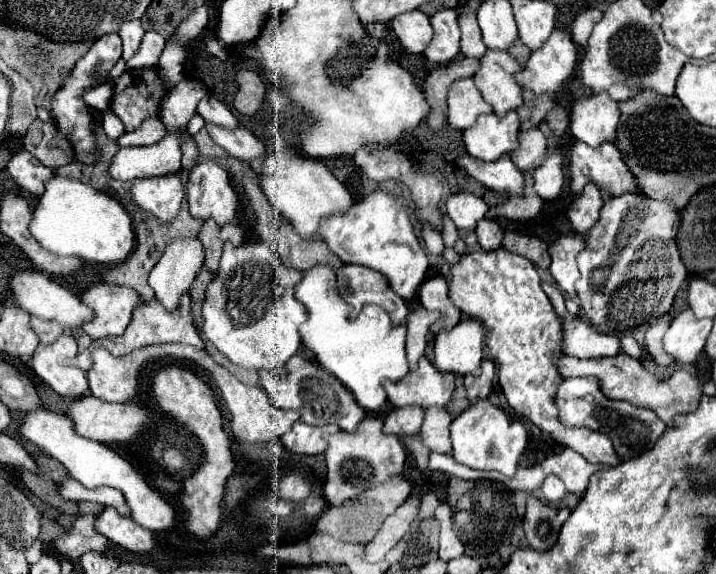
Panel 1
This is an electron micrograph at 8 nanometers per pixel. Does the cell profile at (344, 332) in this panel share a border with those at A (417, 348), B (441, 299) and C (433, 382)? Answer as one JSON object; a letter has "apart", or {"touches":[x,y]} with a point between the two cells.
{"A":{"touches":[405,345]},"B":"apart","C":{"touches":[392,379]}}

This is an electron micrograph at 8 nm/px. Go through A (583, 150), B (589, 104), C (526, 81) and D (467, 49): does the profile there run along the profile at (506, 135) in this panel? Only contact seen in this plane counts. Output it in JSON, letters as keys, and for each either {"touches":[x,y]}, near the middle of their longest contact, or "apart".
{"A":"apart","B":"apart","C":"apart","D":"apart"}

